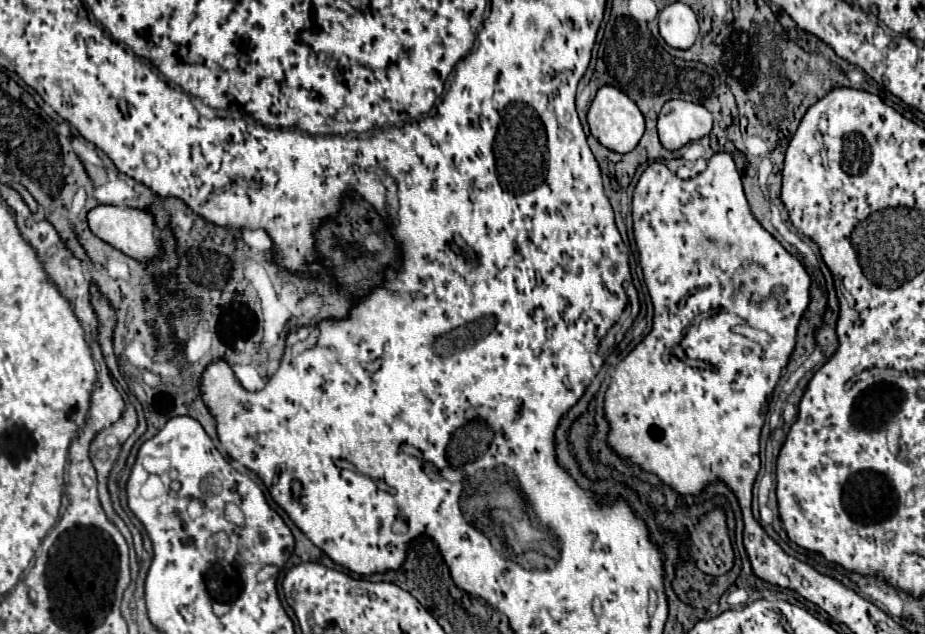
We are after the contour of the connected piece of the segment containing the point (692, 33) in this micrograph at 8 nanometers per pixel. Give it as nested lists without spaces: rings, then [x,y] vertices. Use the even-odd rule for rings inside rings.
[[[672,2],[660,10],[658,26],[664,42],[678,50],[688,50],[698,36],[698,20],[692,8],[682,2]]]

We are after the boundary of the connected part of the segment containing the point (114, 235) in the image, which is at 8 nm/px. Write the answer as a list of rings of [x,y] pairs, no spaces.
[[[96,206],[88,214],[90,230],[102,238],[104,242],[112,244],[114,248],[122,250],[124,254],[136,260],[150,260],[154,256],[154,248],[158,248],[158,240],[154,240],[154,220],[150,220],[148,212],[136,208],[118,208],[118,206]]]

